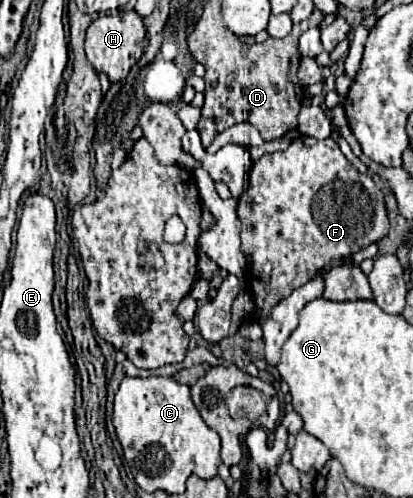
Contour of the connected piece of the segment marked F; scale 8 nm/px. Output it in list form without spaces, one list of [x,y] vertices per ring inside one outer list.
[[[298,135],[290,141],[288,149],[264,153],[250,169],[250,183],[246,193],[238,199],[238,219],[242,221],[240,237],[242,251],[252,257],[248,271],[250,295],[260,315],[268,315],[280,299],[288,297],[294,289],[308,283],[328,261],[348,257],[372,243],[378,243],[388,233],[388,217],[384,195],[370,175],[362,175],[342,155],[334,139],[314,139]]]

